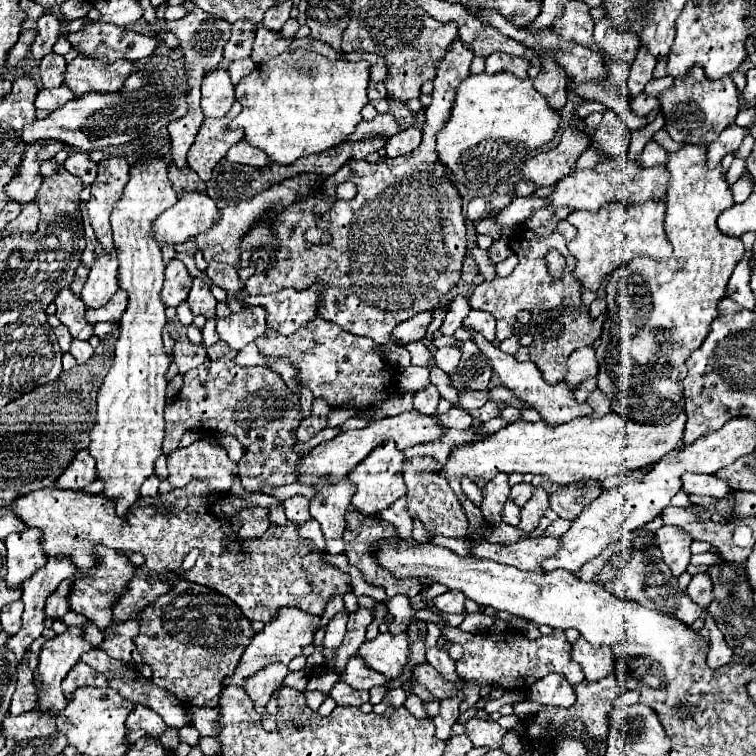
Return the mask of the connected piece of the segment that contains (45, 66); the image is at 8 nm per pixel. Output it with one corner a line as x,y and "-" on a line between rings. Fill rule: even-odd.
48,54
40,62
40,78
46,88
56,88
64,80
64,70
66,70
66,60
60,54

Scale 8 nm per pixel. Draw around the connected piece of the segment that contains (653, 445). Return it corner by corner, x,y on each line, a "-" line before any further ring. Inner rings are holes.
616,412
596,420
590,416
570,420
566,424
548,424
544,420
532,422
512,422
510,426
498,430
494,436
476,442
462,444
454,448
448,464
440,472
444,478
486,478
492,480
498,472
518,472
518,474
546,474
550,482
566,486
576,480
594,478
606,480
612,476
624,476
646,466
654,466
664,454
682,444
686,414
682,412
674,422
666,426
648,426
622,418

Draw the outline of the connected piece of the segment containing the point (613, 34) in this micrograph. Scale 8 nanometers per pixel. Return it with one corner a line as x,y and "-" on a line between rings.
602,18
594,26
594,42
602,52
610,56
610,60
622,60
626,64
632,64
640,46
638,36
632,32
620,32
616,24
608,18

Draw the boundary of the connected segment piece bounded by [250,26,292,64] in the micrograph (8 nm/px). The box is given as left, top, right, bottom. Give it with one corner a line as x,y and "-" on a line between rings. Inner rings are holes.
258,28
256,32
256,42
252,48
252,60
256,64
264,64
272,58
276,58
278,54
282,54
284,50
288,50
292,38
284,38
280,32
272,32
270,28

